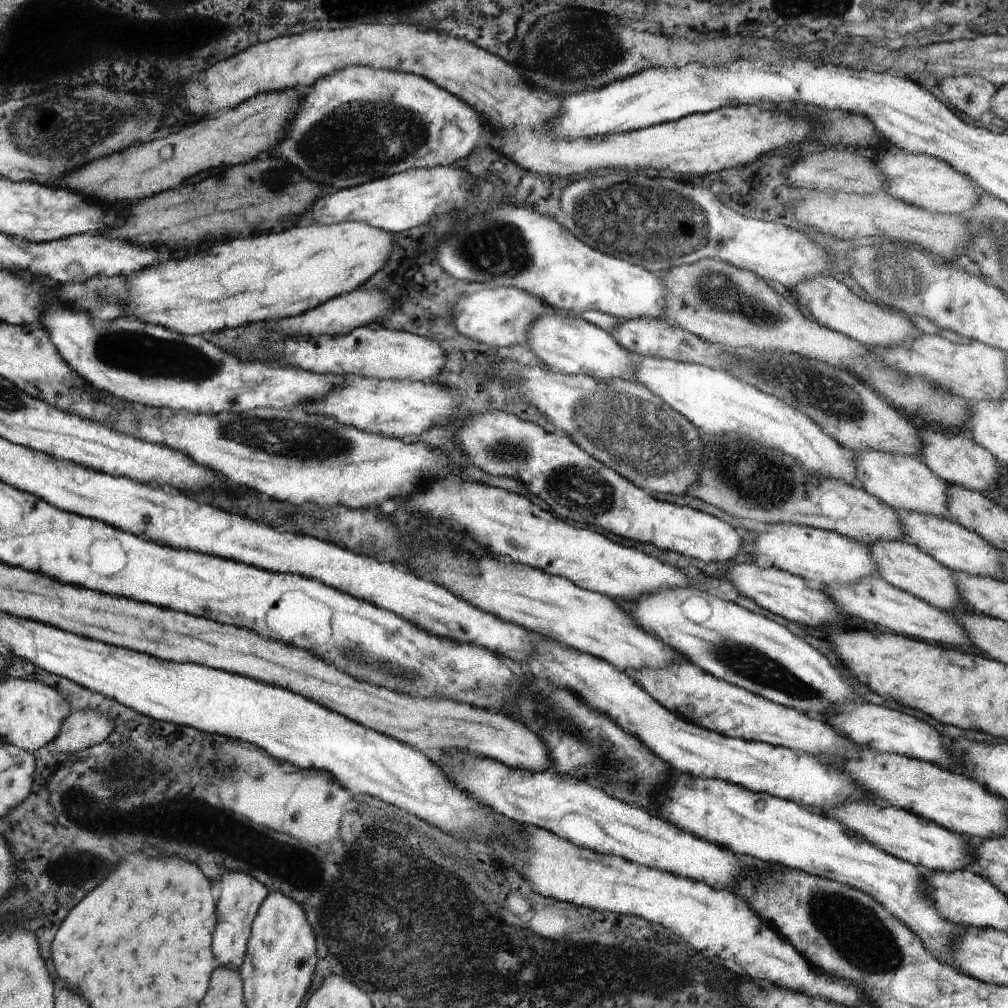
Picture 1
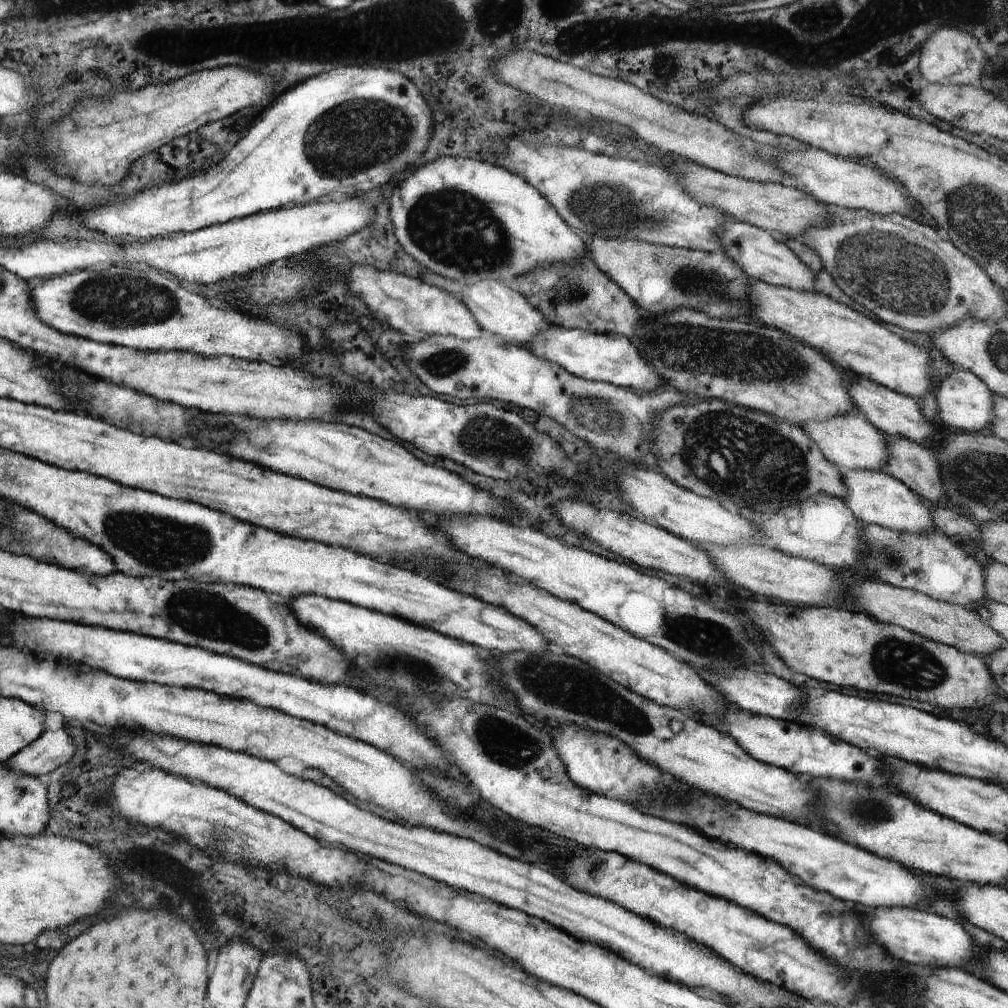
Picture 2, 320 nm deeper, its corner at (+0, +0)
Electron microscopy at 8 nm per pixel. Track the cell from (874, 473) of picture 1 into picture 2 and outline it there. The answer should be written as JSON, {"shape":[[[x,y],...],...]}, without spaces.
{"shape":[[[860,411],[836,415],[825,421],[810,421],[803,428],[822,454],[842,471],[847,469],[870,469],[880,471],[889,461],[887,441],[881,429],[876,428]]]}

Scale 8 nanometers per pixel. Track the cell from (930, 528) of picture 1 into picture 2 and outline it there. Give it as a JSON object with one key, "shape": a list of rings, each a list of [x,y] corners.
{"shape":[[[847,469],[841,474],[846,494],[844,504],[862,523],[877,524],[903,534],[917,535],[934,531],[933,520],[928,508],[920,502],[920,497],[901,480],[880,471],[870,469]]]}

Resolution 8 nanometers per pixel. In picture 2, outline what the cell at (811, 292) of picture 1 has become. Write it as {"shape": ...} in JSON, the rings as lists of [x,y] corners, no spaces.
{"shape":[[[730,218],[724,226],[721,244],[724,245],[723,252],[740,265],[750,278],[795,291],[814,291],[816,277],[810,268],[800,261],[786,243],[773,239],[770,231]]]}

